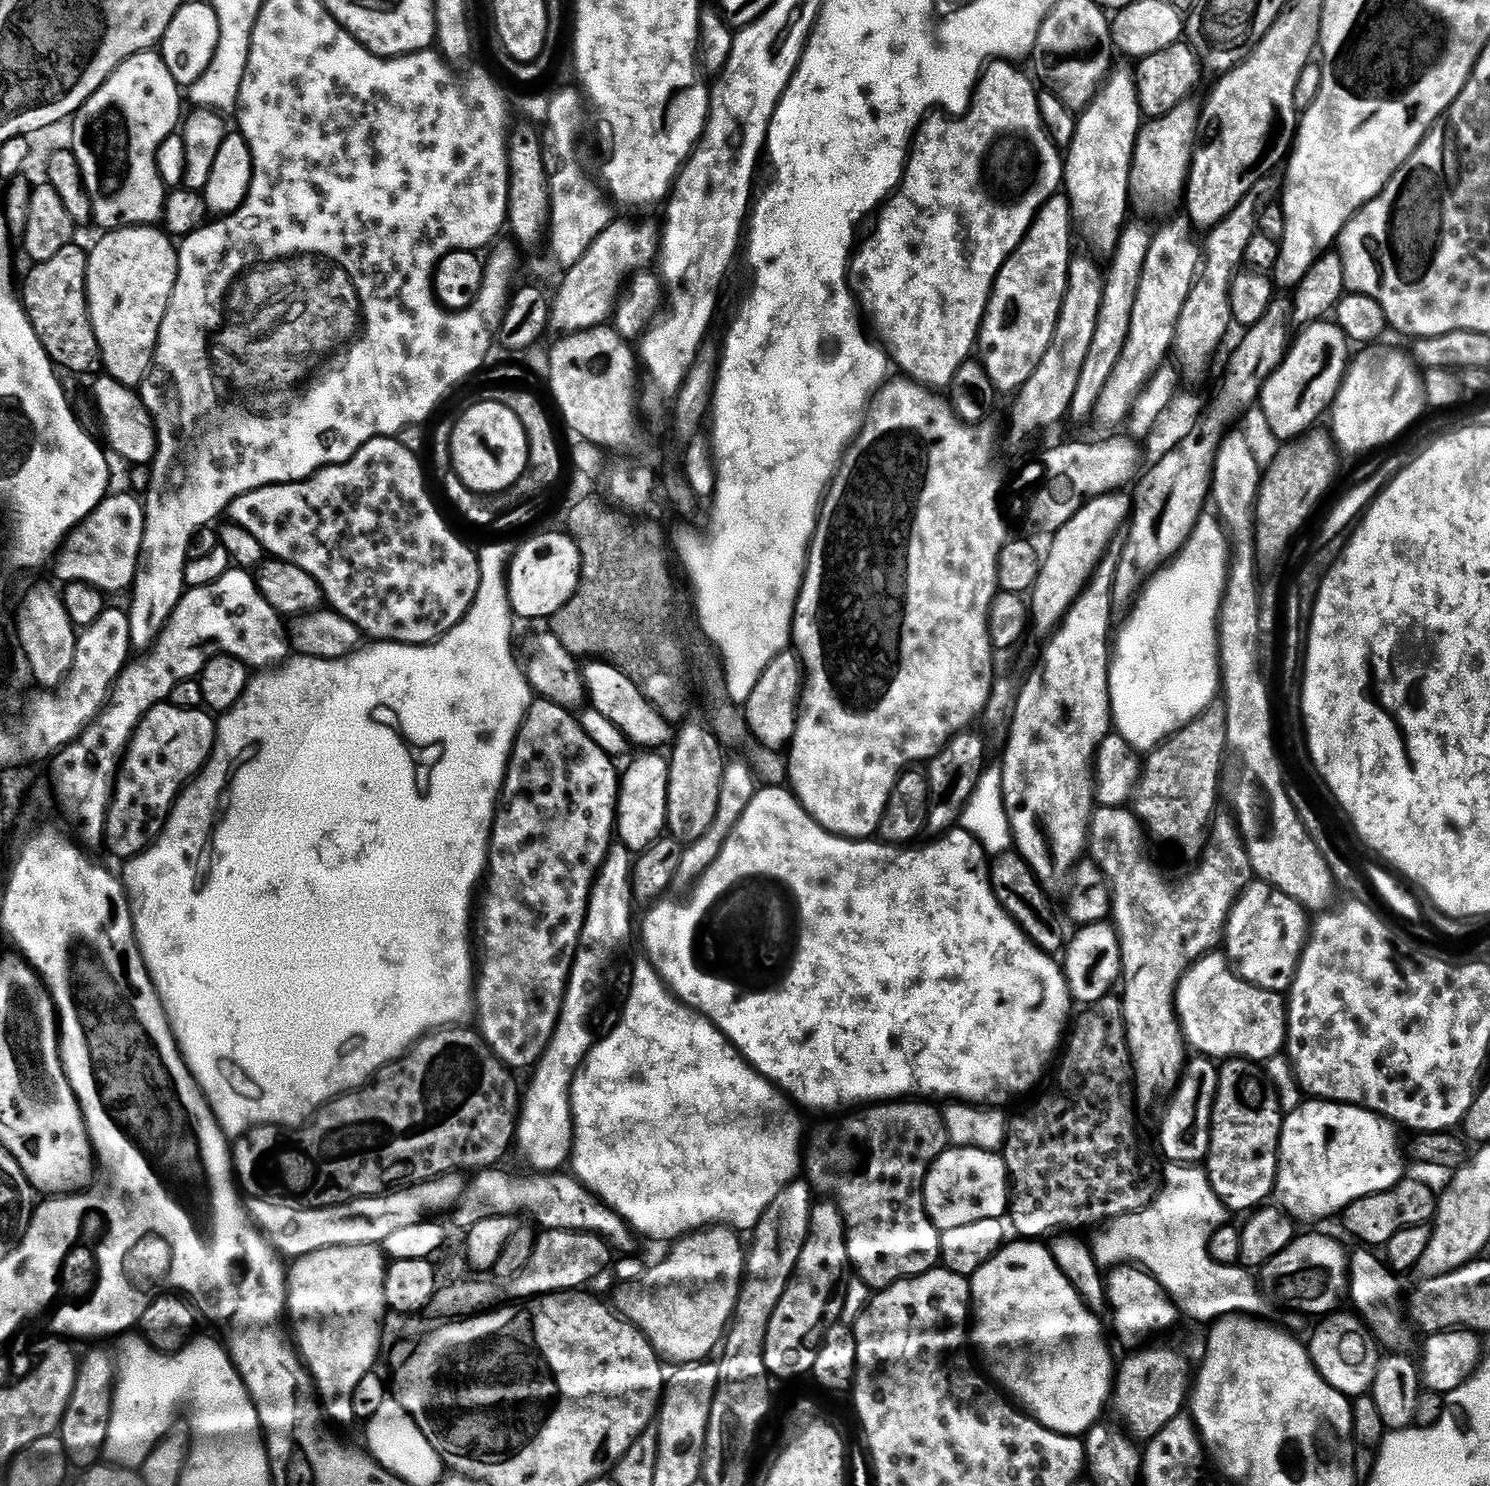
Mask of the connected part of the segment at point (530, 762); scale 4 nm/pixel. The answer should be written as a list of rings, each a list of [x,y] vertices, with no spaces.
[[[539,698],[533,699],[530,710],[526,714],[524,719],[524,725],[520,727],[520,732],[516,736],[516,741],[512,747],[512,754],[508,758],[508,773],[504,776],[504,790],[500,793],[499,801],[496,805],[496,819],[492,822],[492,839],[488,842],[488,867],[486,869],[486,884],[488,880],[488,900],[489,904],[485,906],[484,913],[480,916],[480,924],[484,927],[484,933],[480,936],[480,944],[478,940],[478,948],[484,953],[479,953],[478,956],[478,971],[474,976],[474,1016],[476,1012],[476,1024],[481,1038],[483,1038],[485,1044],[488,1045],[490,1051],[499,1058],[509,1070],[517,1070],[516,1068],[525,1068],[525,1070],[531,1070],[535,1068],[536,1063],[542,1058],[542,1054],[546,1050],[546,1046],[550,1042],[550,1038],[554,1034],[554,1030],[558,1026],[558,1018],[562,1014],[562,1006],[564,1005],[564,995],[568,989],[568,979],[572,973],[572,963],[575,962],[576,951],[580,947],[580,935],[582,934],[582,926],[586,922],[586,914],[588,913],[588,900],[592,897],[592,886],[596,882],[596,875],[600,872],[600,867],[604,864],[604,858],[608,853],[610,845],[613,843],[614,829],[616,828],[616,799],[620,797],[620,778],[621,773],[616,772],[616,764],[611,755],[602,750],[602,746],[598,746],[598,742],[594,742],[594,738],[590,738],[590,734],[586,734],[586,730],[582,730],[579,719],[569,709],[558,706],[554,702],[549,700],[542,700]]]

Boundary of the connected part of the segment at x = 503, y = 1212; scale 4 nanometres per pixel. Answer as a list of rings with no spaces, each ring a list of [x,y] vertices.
[[[495,1168],[481,1169],[472,1179],[451,1213],[453,1224],[462,1232],[472,1229],[488,1216],[518,1216],[526,1211],[545,1231],[594,1232],[603,1237],[617,1253],[630,1254],[635,1251],[636,1240],[628,1224],[620,1215],[600,1203],[584,1184],[569,1173],[528,1174],[528,1177],[514,1178],[502,1168]]]

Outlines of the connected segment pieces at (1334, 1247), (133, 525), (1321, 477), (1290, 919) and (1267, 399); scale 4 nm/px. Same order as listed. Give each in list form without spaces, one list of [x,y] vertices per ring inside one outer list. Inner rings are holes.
[[[1312,1232],[1309,1236],[1297,1235],[1295,1240],[1282,1250],[1258,1272],[1258,1288],[1276,1304],[1292,1312],[1305,1312],[1308,1316],[1323,1317],[1337,1307],[1340,1295],[1345,1295],[1350,1284],[1350,1256],[1336,1240]]]
[[[124,492],[105,496],[64,542],[62,553],[54,564],[60,582],[89,584],[105,594],[127,593],[131,589],[144,551],[146,508],[136,501],[139,499],[135,495]]]
[[[1315,432],[1307,435],[1300,442],[1302,444],[1281,447],[1284,449],[1277,454],[1276,461],[1269,468],[1267,465],[1263,473],[1254,513],[1256,563],[1261,577],[1272,576],[1279,570],[1288,552],[1288,543],[1303,530],[1304,523],[1311,518],[1320,499],[1332,488],[1337,453],[1333,441],[1325,433],[1324,437],[1322,433]]]
[[[1264,886],[1264,889],[1253,900],[1250,896],[1248,894],[1241,896],[1236,901],[1231,916],[1228,917],[1226,925],[1227,959],[1236,975],[1242,977],[1246,982],[1250,982],[1262,990],[1281,994],[1287,993],[1291,989],[1292,979],[1296,977],[1296,967],[1300,964],[1300,958],[1304,955],[1304,945],[1308,943],[1310,935],[1309,913],[1294,898],[1290,898],[1268,886]]]
[[[1335,322],[1324,323],[1305,324],[1299,329],[1297,336],[1295,333],[1284,361],[1270,374],[1268,380],[1263,381],[1260,389],[1258,408],[1264,411],[1264,420],[1268,423],[1269,430],[1278,439],[1284,440],[1280,442],[1292,442],[1303,437],[1313,427],[1311,424],[1323,412],[1325,415],[1331,409],[1340,383],[1344,381],[1345,365],[1340,365],[1335,356],[1347,357],[1350,341]]]

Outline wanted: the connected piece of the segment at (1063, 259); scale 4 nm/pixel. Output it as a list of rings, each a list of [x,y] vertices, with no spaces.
[[[1057,194],[1050,197],[1034,218],[1030,230],[1024,235],[1024,241],[1008,255],[1002,270],[996,275],[996,281],[988,299],[988,309],[984,311],[984,322],[980,326],[978,356],[997,393],[1019,393],[1024,383],[1034,374],[1034,370],[1038,370],[1046,350],[1050,350],[1050,342],[1058,326],[1058,314],[1062,310],[1068,285],[1068,267],[1074,255],[1072,228],[1074,229],[1072,203],[1067,195]]]

